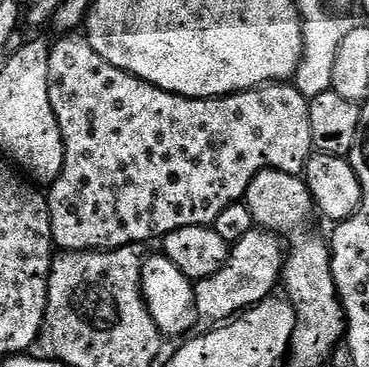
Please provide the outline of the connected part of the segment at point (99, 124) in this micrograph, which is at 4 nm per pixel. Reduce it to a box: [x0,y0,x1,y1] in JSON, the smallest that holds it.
[48,31,315,253]

